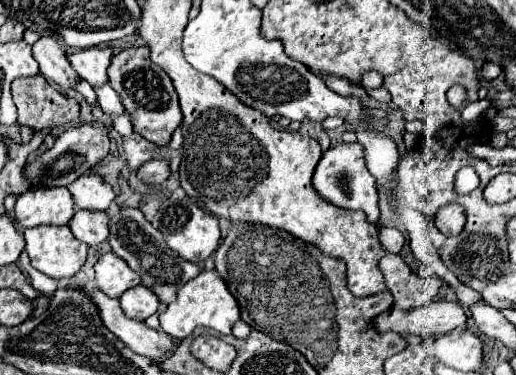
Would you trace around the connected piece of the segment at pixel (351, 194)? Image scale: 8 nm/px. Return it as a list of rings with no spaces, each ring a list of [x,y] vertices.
[[[339,142],[335,148],[325,150],[317,168],[315,168],[315,174],[313,174],[313,188],[323,200],[327,200],[329,204],[333,204],[337,208],[363,210],[367,214],[369,222],[379,220],[377,184],[365,164],[365,150],[359,142],[349,142],[349,144]]]

